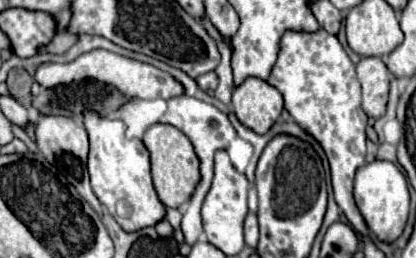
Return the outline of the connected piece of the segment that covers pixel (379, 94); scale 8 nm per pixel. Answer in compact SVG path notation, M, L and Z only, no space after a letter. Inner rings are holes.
M361 57L357 63L357 77L363 87L363 111L369 117L381 117L389 95L389 71L383 59Z

